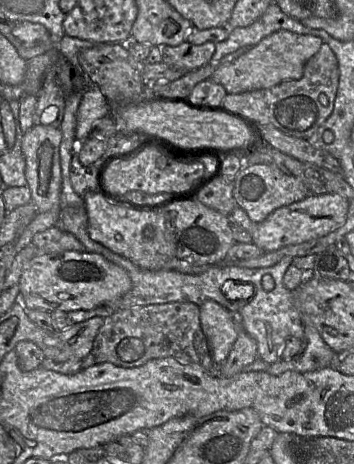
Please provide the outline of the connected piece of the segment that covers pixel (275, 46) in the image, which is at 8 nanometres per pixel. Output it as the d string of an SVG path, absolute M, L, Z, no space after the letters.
M279 30L262 39L233 62L218 67L210 80L222 85L228 94L266 89L284 81L298 80L303 76L305 64L319 51L323 43L317 36Z

